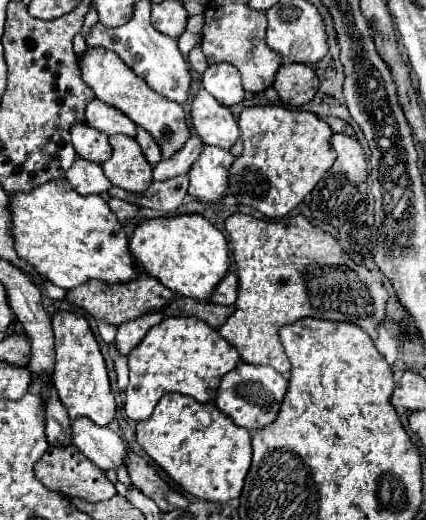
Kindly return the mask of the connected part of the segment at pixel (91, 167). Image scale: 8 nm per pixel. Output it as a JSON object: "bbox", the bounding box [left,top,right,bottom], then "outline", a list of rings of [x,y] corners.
{"bbox":[66,158,112,196],"outline":[[[76,158],[72,170],[68,170],[66,174],[66,180],[82,196],[100,196],[112,188],[112,182],[104,176],[102,168],[92,162],[84,162],[82,158]]]}

